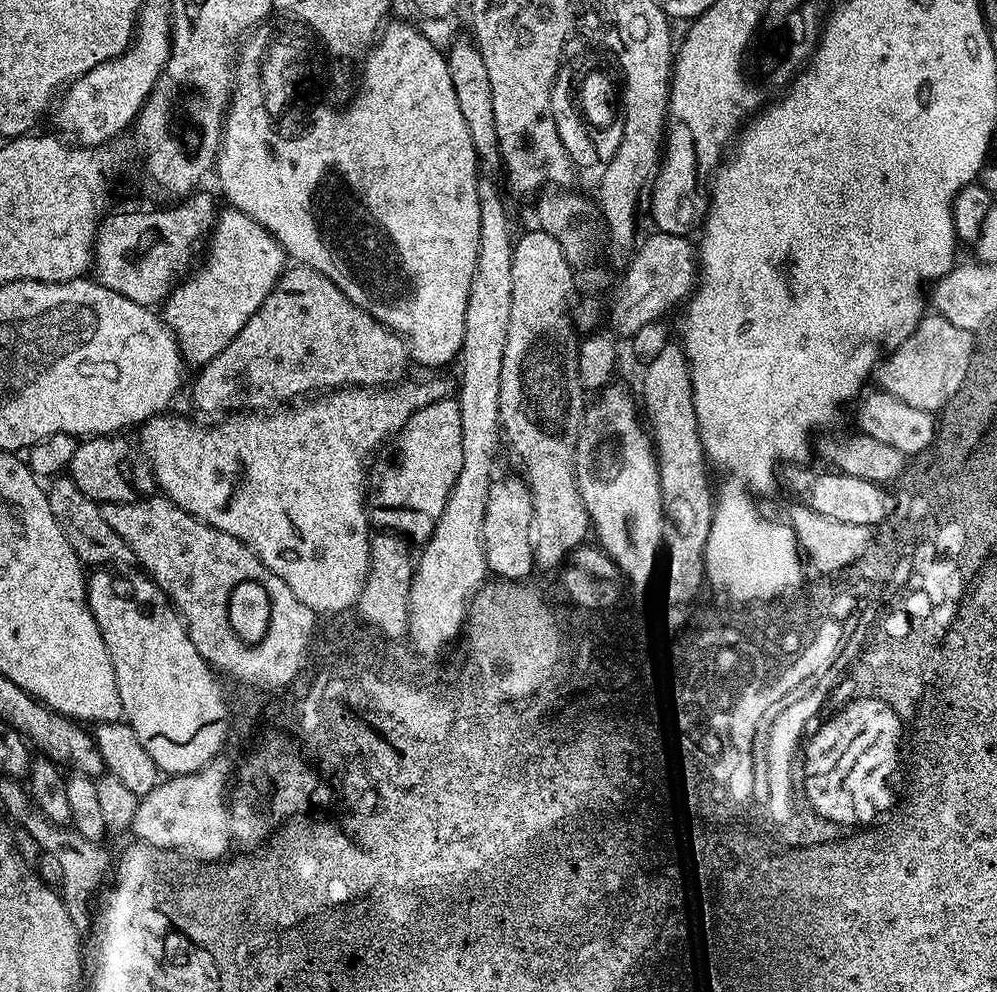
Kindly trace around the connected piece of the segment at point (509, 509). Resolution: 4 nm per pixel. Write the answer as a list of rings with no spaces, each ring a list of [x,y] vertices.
[[[523,479],[493,483],[484,519],[484,553],[489,569],[508,582],[524,582],[534,569],[534,511],[529,485]]]

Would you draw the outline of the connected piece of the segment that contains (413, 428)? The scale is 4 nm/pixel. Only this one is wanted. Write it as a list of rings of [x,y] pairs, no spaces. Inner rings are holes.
[[[445,398],[426,405],[404,423],[403,431],[398,436],[400,445],[396,448],[396,464],[390,465],[381,474],[376,489],[373,487],[370,492],[372,507],[370,519],[373,525],[381,524],[384,527],[381,529],[392,534],[399,534],[409,541],[420,540],[419,542],[424,542],[432,535],[441,513],[444,512],[445,505],[448,504],[452,487],[456,484],[457,477],[460,476],[464,451],[462,450],[462,436],[458,436],[459,412],[459,403],[455,399]]]

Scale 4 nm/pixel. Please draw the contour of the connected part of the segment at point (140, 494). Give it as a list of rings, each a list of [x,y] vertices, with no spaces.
[[[97,436],[79,441],[74,454],[68,459],[67,475],[97,504],[125,504],[135,500],[146,500],[157,495],[158,485],[152,468],[143,452],[135,443],[124,438]]]

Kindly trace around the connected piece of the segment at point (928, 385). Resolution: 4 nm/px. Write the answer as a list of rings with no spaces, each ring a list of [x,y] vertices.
[[[925,315],[910,338],[896,347],[889,355],[892,356],[889,360],[887,357],[883,361],[884,373],[880,376],[879,387],[884,392],[891,393],[895,400],[920,405],[921,408],[943,404],[952,392],[956,392],[956,385],[960,384],[960,380],[973,371],[972,340],[973,333],[946,322],[941,316]]]

